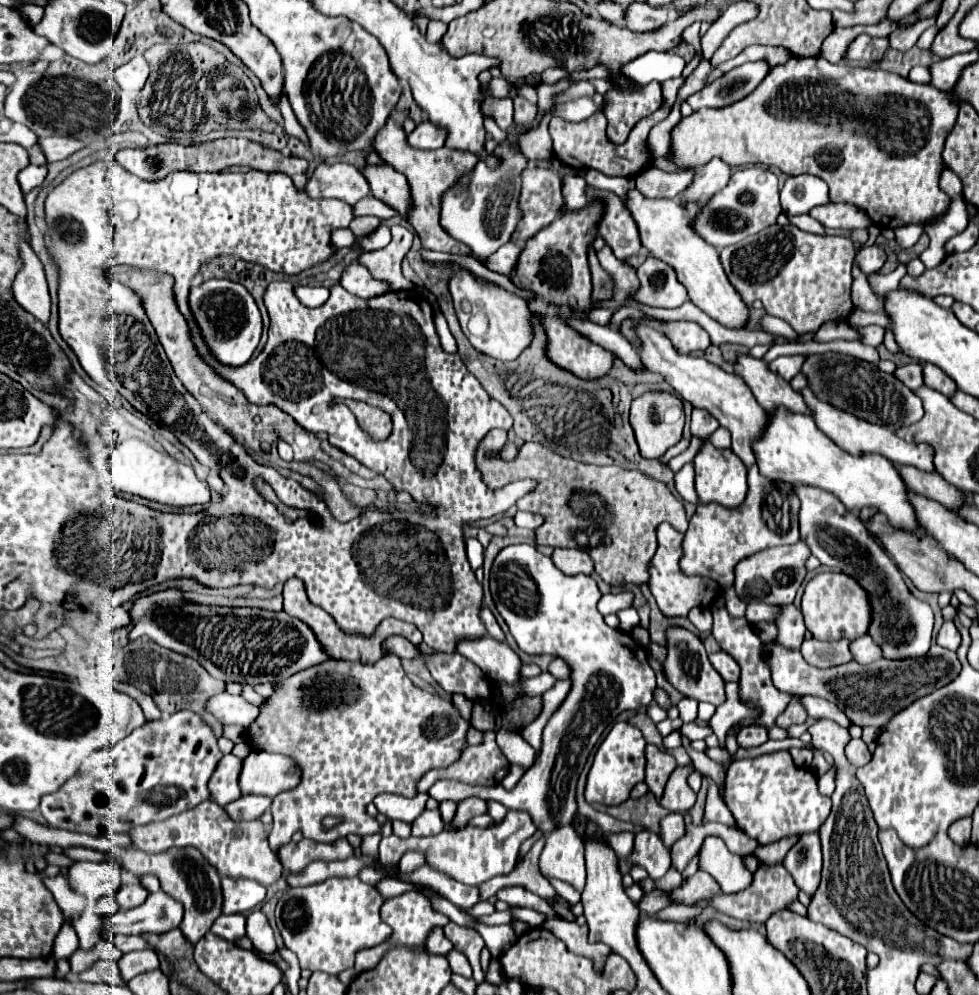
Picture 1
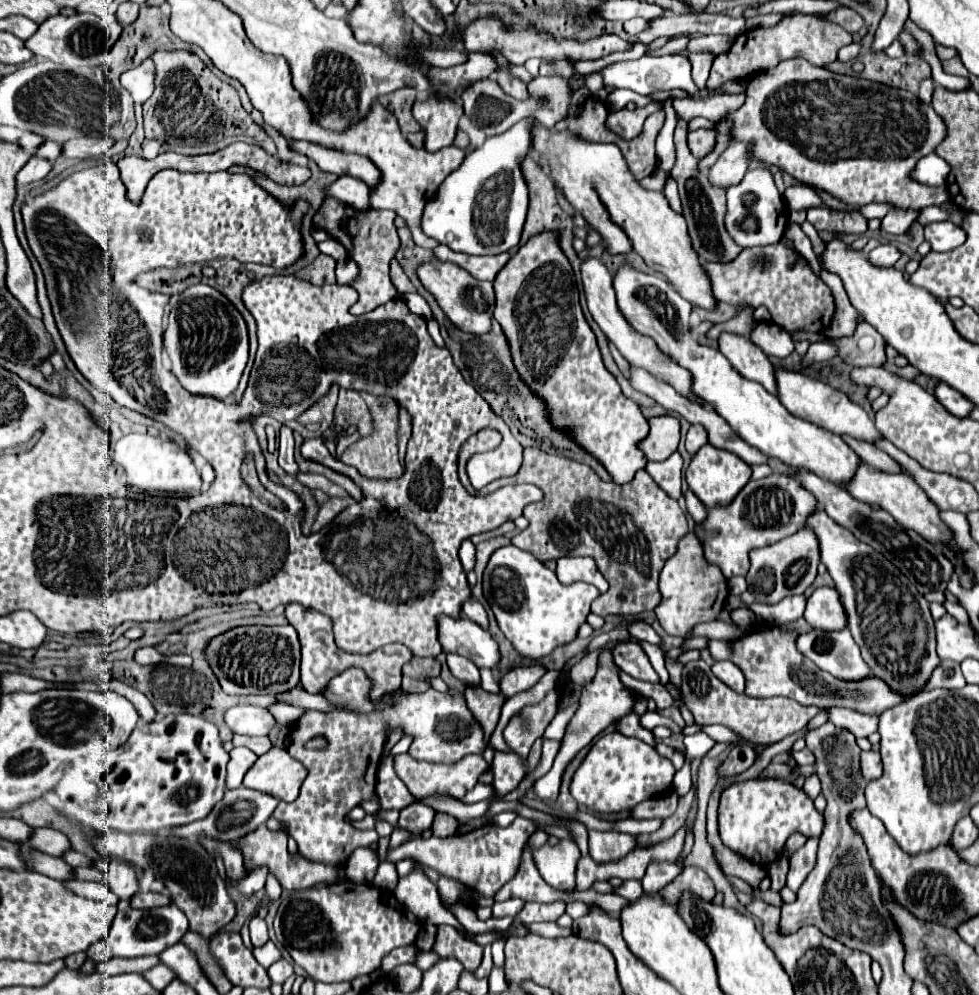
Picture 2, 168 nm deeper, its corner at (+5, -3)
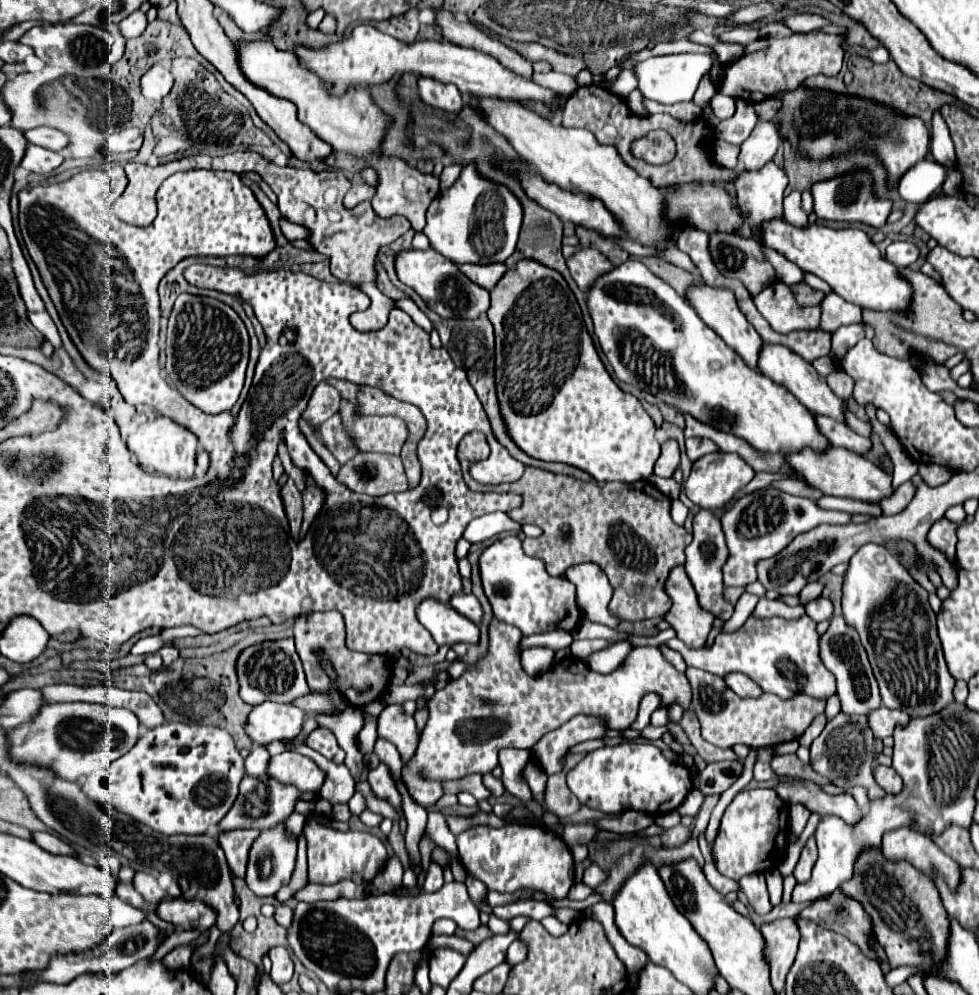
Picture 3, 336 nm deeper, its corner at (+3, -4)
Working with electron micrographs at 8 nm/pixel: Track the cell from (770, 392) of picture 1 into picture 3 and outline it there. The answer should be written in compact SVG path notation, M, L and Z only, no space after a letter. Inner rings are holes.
M701 283L701 285L689 285L689 293L685 293L687 303L697 311L697 315L731 347L735 349L741 357L745 357L745 363L753 369L757 369L757 357L761 351L761 337L759 333L753 329L753 325L745 319L745 315L741 313L735 293L731 289L711 289L709 285Z

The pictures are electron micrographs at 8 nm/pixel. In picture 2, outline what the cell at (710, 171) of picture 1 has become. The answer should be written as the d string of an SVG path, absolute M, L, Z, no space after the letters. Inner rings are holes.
M729 144L729 148L719 156L715 166L709 168L707 178L717 188L731 188L741 182L743 174L747 172L749 156L745 144Z

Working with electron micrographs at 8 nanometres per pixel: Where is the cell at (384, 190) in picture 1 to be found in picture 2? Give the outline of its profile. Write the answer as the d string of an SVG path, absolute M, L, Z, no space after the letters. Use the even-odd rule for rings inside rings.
M295 140L291 142L291 148L315 160L317 166L325 172L333 172L337 176L343 176L343 174L355 176L363 180L369 188L375 188L375 184L379 182L379 168L375 168L375 164L371 164L371 160L367 160L365 156L337 152L307 140Z

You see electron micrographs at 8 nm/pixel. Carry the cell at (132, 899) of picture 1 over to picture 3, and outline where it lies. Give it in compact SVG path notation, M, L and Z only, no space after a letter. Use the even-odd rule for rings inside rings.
M183 897L179 899L165 899L157 907L157 915L185 931L197 929L197 931L207 931L215 925L217 913L203 901L187 901Z

